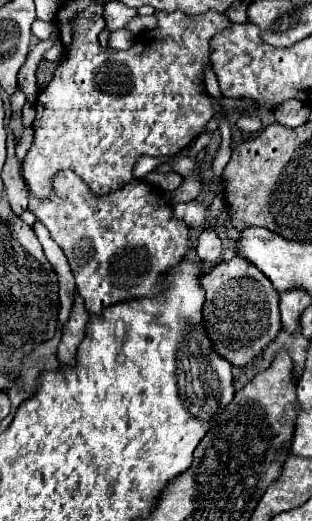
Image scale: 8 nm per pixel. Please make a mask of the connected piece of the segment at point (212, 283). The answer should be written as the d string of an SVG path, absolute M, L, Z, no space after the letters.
M234 256L230 262L220 262L206 270L200 278L200 286L206 292L202 306L206 334L210 336L216 354L232 366L246 366L252 358L260 356L282 330L278 310L280 294L274 292L270 280L266 280L258 268L246 264L242 256Z

